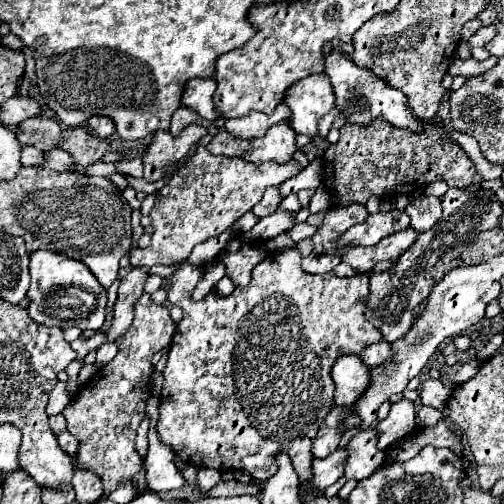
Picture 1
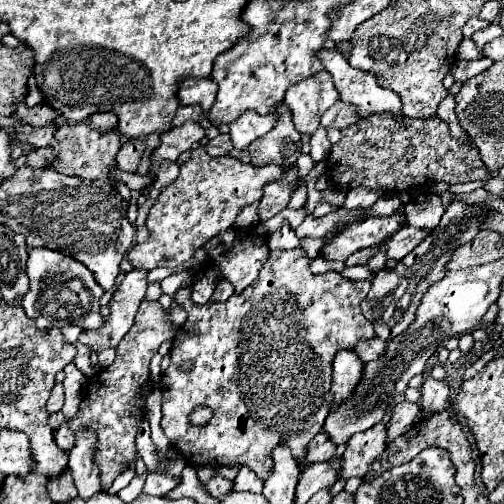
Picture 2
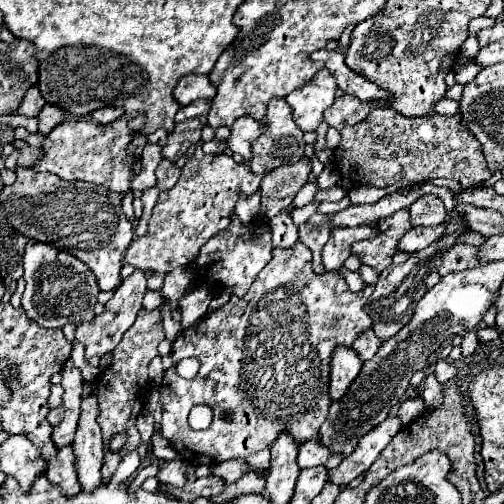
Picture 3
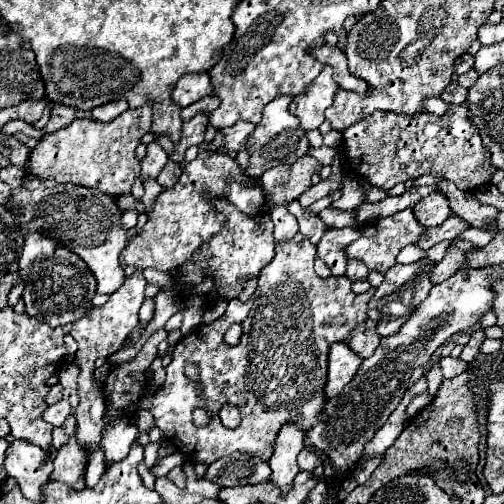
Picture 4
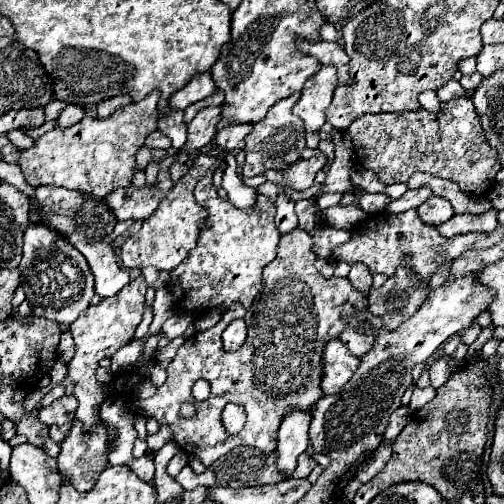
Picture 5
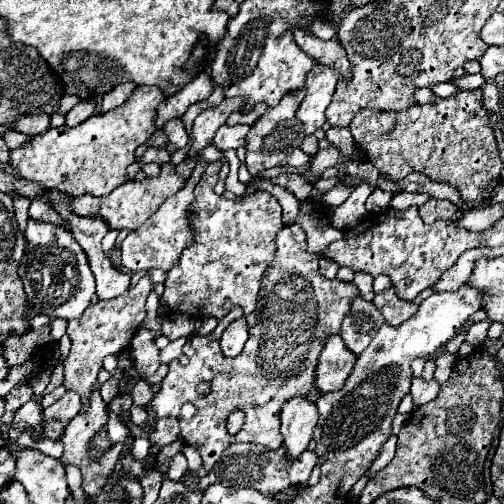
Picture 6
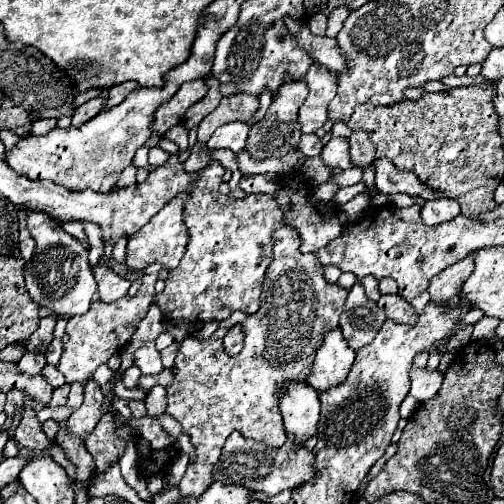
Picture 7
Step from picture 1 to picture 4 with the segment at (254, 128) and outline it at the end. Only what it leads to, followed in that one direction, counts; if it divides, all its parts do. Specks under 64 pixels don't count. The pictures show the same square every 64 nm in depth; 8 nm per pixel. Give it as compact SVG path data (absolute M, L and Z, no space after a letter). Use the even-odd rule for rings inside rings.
M238 122L238 124L230 126L230 128L224 128L222 130L222 134L224 134L224 146L228 150L234 150L234 152L244 150L246 138L252 134L252 130L254 130L254 124L250 124L250 122Z

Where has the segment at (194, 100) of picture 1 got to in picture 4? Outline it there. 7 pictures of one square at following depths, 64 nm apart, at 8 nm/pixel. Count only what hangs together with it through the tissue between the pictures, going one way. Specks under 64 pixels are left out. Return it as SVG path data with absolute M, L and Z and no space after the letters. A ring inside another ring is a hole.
M208 72L202 74L186 74L180 78L180 84L176 84L174 92L172 92L172 100L184 108L194 104L196 100L204 98L204 96L212 96L214 88L210 84L210 76Z

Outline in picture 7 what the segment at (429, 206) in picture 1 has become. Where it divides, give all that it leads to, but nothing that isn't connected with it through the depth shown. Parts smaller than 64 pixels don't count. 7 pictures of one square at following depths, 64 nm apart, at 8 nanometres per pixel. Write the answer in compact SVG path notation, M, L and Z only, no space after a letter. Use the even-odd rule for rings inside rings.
M436 198L436 200L426 200L422 206L422 220L428 226L448 222L460 214L460 204L450 198Z

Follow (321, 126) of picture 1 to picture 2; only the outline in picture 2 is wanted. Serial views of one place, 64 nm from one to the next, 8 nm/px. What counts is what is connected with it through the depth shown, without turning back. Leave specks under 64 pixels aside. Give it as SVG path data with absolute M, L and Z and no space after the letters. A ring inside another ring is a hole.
M336 100L336 104L322 114L320 124L324 128L338 128L338 130L342 130L342 128L346 128L350 124L356 124L358 120L360 120L360 116L358 116L354 104Z

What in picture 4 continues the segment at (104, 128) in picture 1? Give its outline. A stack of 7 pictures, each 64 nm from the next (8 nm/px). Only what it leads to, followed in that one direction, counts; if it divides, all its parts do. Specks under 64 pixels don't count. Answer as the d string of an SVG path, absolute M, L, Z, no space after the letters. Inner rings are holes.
M116 100L116 102L108 102L108 104L102 104L102 106L96 106L92 110L92 116L96 120L100 120L100 122L110 122L110 120L114 120L114 116L120 116L126 108L128 108L126 100Z

